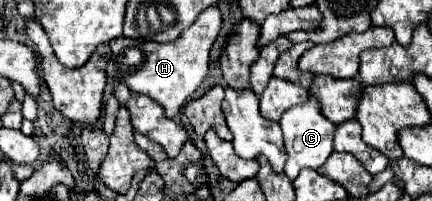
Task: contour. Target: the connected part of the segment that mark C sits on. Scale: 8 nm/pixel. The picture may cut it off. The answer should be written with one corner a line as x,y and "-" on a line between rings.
309,98
301,106
293,106
287,110
281,118
281,130
283,130
283,140
287,148
287,164
285,164
285,174
295,180
301,168
321,168
325,160
333,152
333,134
335,134
335,124
329,122
323,112
321,112
321,102
317,98

